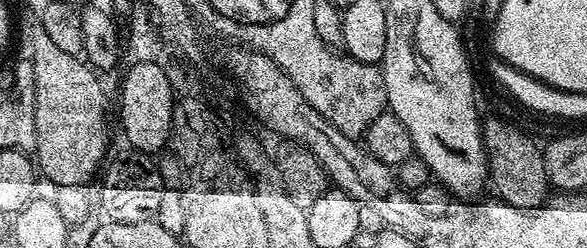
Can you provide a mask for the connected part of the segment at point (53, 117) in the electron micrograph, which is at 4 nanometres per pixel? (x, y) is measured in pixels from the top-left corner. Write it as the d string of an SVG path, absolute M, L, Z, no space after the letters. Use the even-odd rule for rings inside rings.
M43 37L39 45L29 49L29 60L35 76L35 122L37 139L33 150L37 169L53 183L63 185L86 185L90 177L100 172L107 153L107 113L103 110L103 89L99 86L96 70L86 60L65 55L49 37Z

